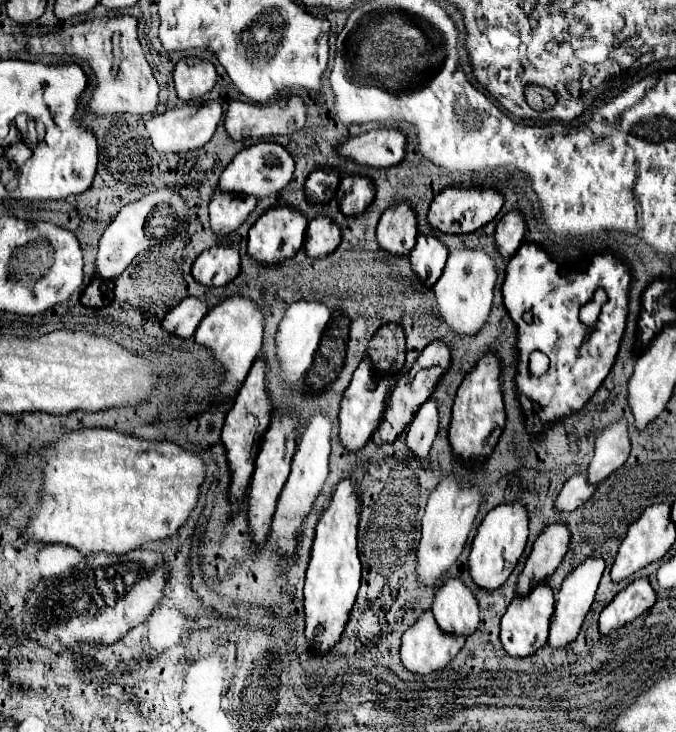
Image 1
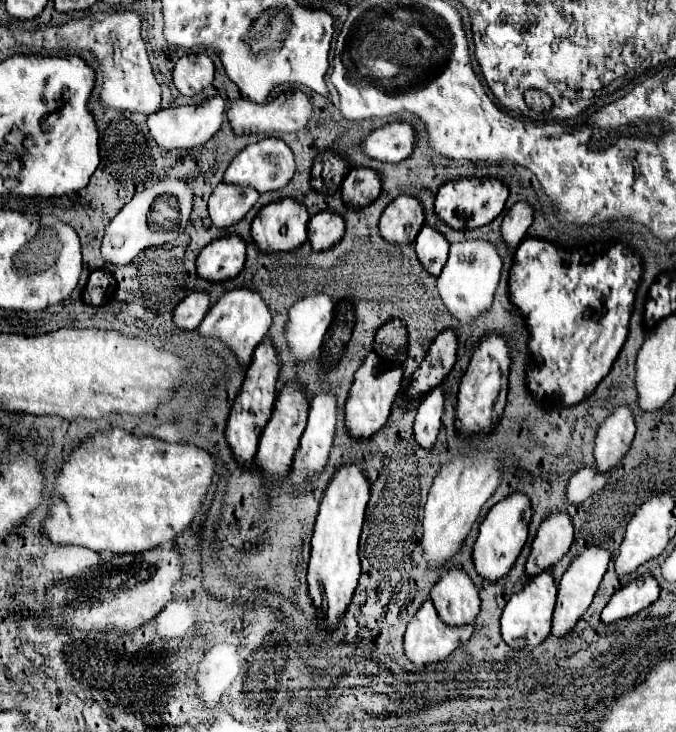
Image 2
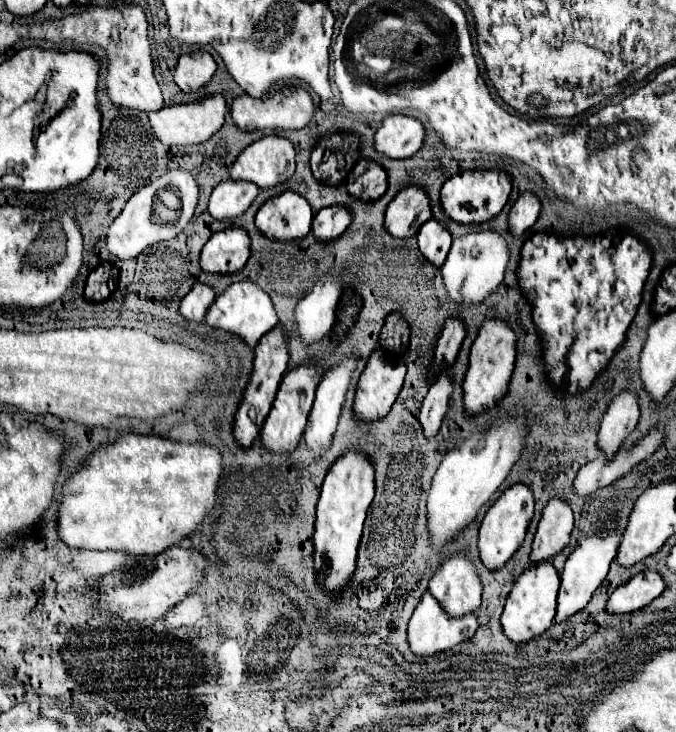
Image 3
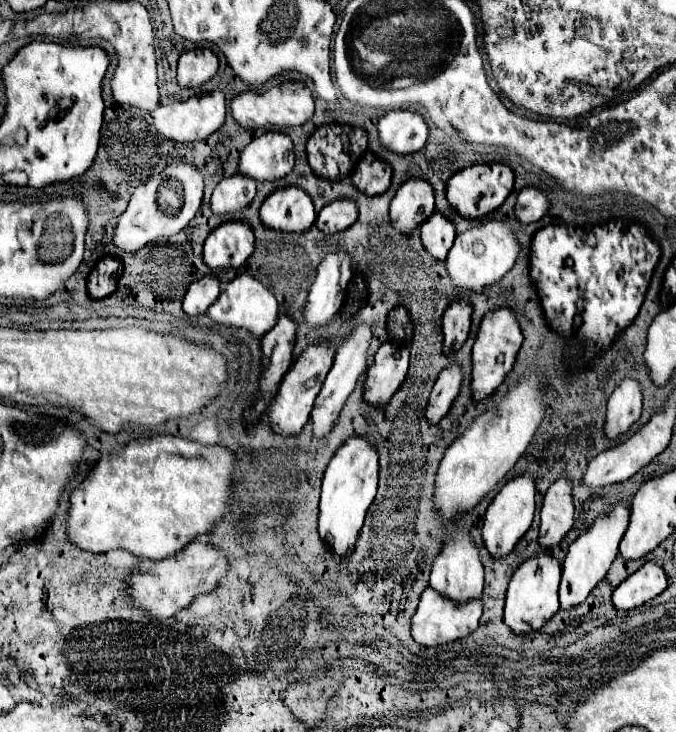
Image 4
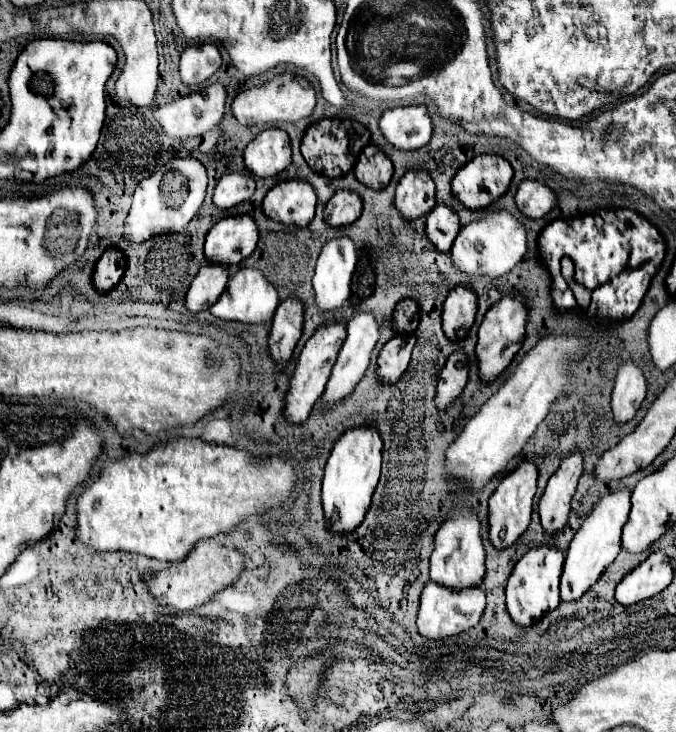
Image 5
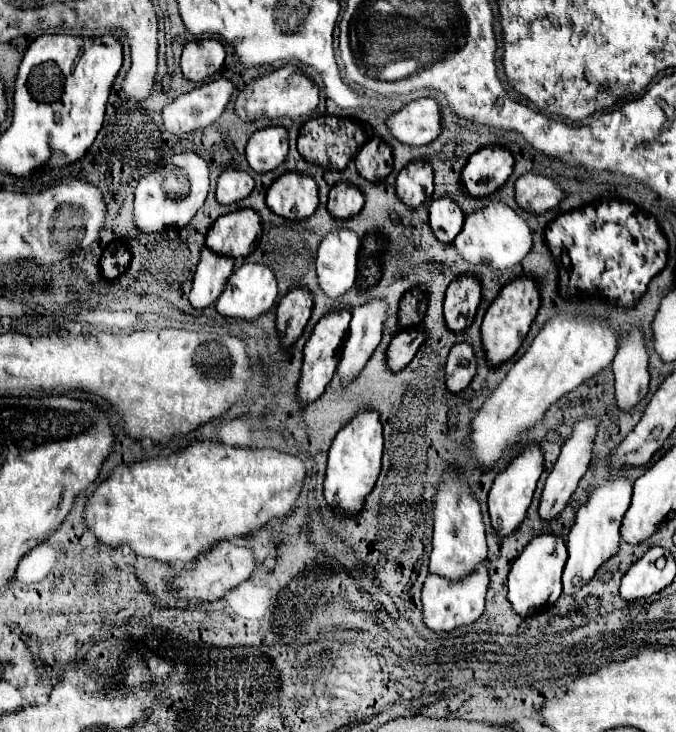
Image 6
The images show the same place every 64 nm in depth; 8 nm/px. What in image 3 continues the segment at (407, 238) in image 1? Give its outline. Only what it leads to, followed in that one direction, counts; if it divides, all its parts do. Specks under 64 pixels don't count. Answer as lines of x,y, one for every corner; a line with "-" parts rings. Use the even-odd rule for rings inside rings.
408,186
388,204
384,226
396,238
410,238
430,218
432,210
428,194
420,186

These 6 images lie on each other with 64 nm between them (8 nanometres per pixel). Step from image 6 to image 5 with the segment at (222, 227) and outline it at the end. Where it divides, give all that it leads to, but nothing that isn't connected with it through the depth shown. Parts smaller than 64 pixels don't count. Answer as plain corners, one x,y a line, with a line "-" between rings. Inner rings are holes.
226,216
210,228
206,236
204,254
206,260
216,264
238,264
254,252
256,244
258,226
254,222
254,216

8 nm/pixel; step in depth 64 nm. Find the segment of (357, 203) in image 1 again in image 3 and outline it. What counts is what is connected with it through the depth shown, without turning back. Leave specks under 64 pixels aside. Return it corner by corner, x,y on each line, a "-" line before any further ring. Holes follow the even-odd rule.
358,160
346,178
346,186
360,200
378,200
388,188
388,172
374,160

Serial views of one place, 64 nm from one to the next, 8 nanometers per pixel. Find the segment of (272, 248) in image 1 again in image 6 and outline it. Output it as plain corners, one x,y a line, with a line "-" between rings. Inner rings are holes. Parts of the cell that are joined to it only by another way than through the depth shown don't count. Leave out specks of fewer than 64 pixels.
284,172
266,192
268,208
284,218
300,220
314,214
318,204
318,184
312,176
300,172

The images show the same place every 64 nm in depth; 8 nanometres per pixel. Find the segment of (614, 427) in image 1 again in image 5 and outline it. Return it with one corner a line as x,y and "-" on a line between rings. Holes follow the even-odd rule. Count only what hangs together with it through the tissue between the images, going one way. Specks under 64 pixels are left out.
622,362
616,372
612,392
612,410
618,422
628,422
646,396
646,378
636,362

